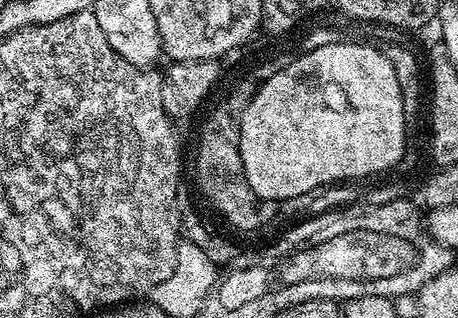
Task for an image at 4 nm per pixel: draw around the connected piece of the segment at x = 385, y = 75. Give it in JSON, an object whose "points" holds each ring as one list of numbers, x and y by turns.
{"points":[[332,42,323,44,319,48,307,48,304,56,288,59,287,64,277,74,260,83,259,89,253,94,245,114,241,118,241,162,245,170,245,178,249,186,259,195,260,200,273,200,276,202,295,202,300,198,315,192,318,188,338,185,340,182,362,182,366,176,375,176,378,172,387,172,394,164,403,160,407,151,406,112,402,108,402,92,397,84,397,74,393,70,393,62,385,58,385,54,378,47,371,44,343,44]]}

